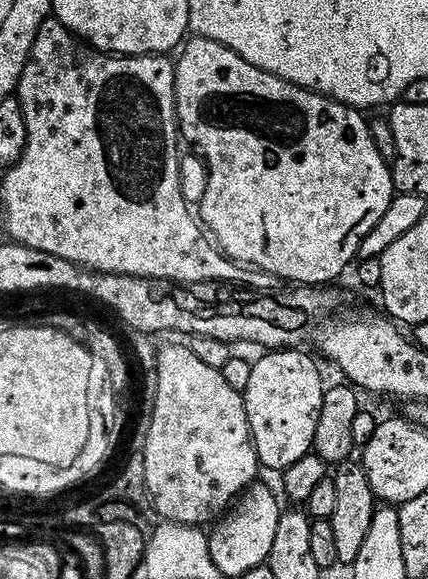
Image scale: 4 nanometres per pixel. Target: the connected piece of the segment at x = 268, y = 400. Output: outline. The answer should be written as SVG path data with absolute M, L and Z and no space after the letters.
M281 349L263 354L263 359L253 364L251 380L244 394L250 437L254 450L258 453L259 464L265 470L267 467L268 470L277 473L286 472L298 461L311 454L316 437L316 425L320 425L320 413L328 390L327 384L322 384L322 375L317 367L319 364L309 358L302 359L301 353L294 350L298 349Z

